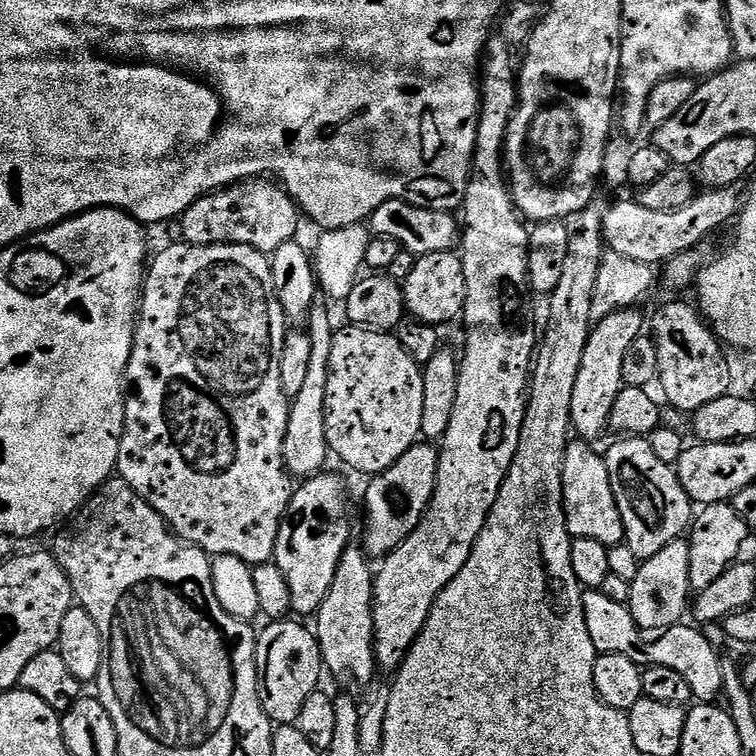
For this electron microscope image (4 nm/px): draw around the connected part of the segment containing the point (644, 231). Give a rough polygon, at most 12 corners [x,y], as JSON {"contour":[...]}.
{"contour":[[743,187],[673,212],[635,199],[604,213],[607,251],[653,266],[740,215]]}

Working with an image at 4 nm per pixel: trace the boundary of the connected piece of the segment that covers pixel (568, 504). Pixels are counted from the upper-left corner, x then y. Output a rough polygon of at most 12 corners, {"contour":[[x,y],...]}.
{"contour":[[564,454],[564,516],[573,538],[622,540],[604,456]]}

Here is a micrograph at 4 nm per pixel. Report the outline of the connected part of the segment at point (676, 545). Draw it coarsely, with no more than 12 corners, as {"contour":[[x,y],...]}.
{"contour":[[692,546],[641,563],[628,609],[641,633],[675,628],[690,608]]}

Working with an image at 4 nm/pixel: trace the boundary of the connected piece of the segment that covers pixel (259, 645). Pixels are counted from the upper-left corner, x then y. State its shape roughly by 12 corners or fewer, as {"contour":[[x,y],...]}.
{"contour":[[296,618],[256,637],[256,689],[276,726],[321,687],[315,631]]}

